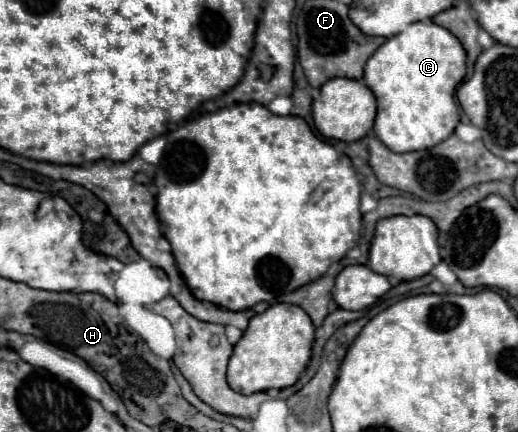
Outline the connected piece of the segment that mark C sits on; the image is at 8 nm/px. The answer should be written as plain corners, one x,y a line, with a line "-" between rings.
419,21
409,25
403,33
389,37
367,61
363,81
373,91
377,101
375,117
375,135
395,153
421,151
435,147
445,141
459,123
459,111
455,105
455,89
467,75
467,53
459,39
445,27
435,25
433,21

